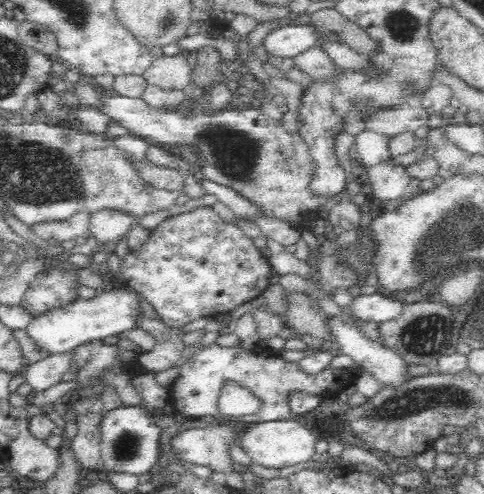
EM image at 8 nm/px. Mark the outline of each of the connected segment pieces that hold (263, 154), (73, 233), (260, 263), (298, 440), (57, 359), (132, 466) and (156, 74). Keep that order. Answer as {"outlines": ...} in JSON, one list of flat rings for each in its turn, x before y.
{"outlines":[[[94,86,96,100,102,104,102,112,114,119,118,125,125,127,136,137,150,138,164,144,192,144,202,154,202,172,206,179,219,185,234,189,262,208,266,216,273,216,291,225,298,225,302,215,313,206,316,199,310,195,308,184,312,180,312,159,309,146,299,134,292,135,284,130,282,124,270,119,266,114,256,110,224,110,208,115,191,116,178,110,169,111,155,108,144,98,131,98,116,94,112,88]],[[78,209,69,217,40,222,32,225,31,228,35,234,45,240,50,237,56,239,58,243,72,239,78,240,90,227,91,213,90,209]],[[198,206,194,210,169,216,156,225,137,247,122,256,118,266,120,284,142,292,162,316,162,322,170,328,184,327,197,318,228,313,242,302,255,298,269,286,270,272,272,267,269,259,260,253,253,238,244,234,238,219,226,221,212,206]],[[288,419,248,425,240,439,240,446,254,463,266,468,284,468,284,466,304,464,304,462,311,460,312,456,316,454,314,444,318,438,306,425]],[[68,349,64,352,51,353,46,358,31,364,24,374,25,382,33,388,32,392,42,392,58,384,73,363,74,354,76,354,74,349]],[[138,405,116,408,104,416,102,438,100,443,101,462,99,473,125,472,126,474,148,474,156,466,160,466,166,450,162,448,162,432,164,428]],[[179,54,172,57,165,55,154,57,143,76,148,84,183,90,193,73,195,71,191,70,188,62]]]}

